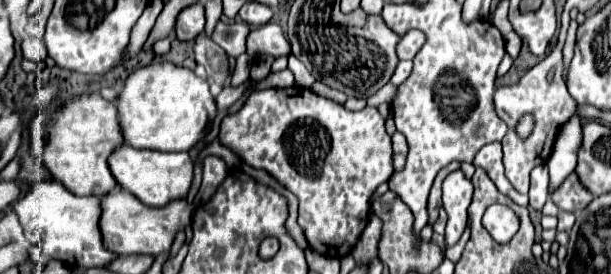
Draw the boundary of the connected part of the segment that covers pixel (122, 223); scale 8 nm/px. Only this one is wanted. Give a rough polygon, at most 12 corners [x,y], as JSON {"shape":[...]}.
{"shape":[[123,189],[101,197],[103,241],[119,255],[171,249],[187,201],[149,207]]}

